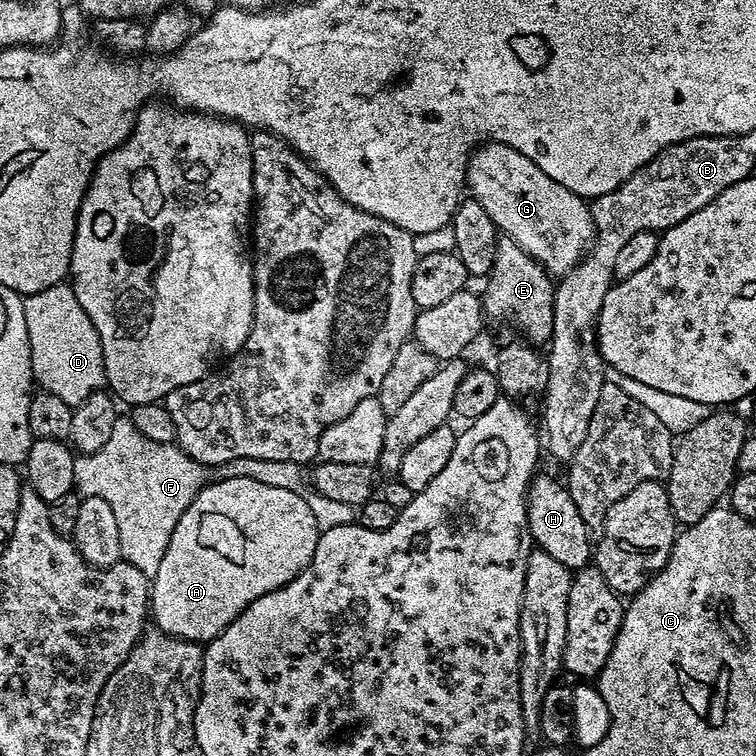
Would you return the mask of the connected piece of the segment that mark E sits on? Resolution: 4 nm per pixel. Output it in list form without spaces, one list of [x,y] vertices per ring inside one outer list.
[[[501,239],[496,246],[492,271],[486,277],[482,303],[485,317],[512,316],[516,328],[523,339],[533,346],[547,345],[552,338],[554,326],[554,280],[548,271],[539,264],[526,250],[522,250],[513,240]]]

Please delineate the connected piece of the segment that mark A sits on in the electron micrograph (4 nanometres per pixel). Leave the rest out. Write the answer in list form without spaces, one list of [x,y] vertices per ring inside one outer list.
[[[220,478],[209,482],[186,506],[162,562],[158,574],[150,577],[150,616],[160,631],[180,640],[207,642],[213,640],[234,618],[246,610],[262,594],[270,594],[286,586],[314,558],[314,546],[318,546],[321,531],[314,522],[314,513],[303,495],[278,486],[265,486],[254,478]]]

